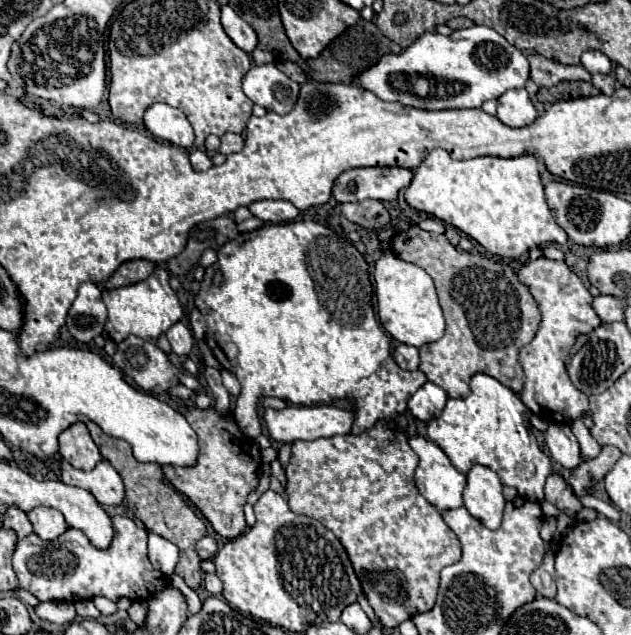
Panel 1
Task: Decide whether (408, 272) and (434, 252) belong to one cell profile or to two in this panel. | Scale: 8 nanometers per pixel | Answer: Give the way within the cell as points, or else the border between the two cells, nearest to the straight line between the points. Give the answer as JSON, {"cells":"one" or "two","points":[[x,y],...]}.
{"cells":"two","points":[[392,251],[400,259],[422,267],[432,277],[439,304],[444,314]]}

